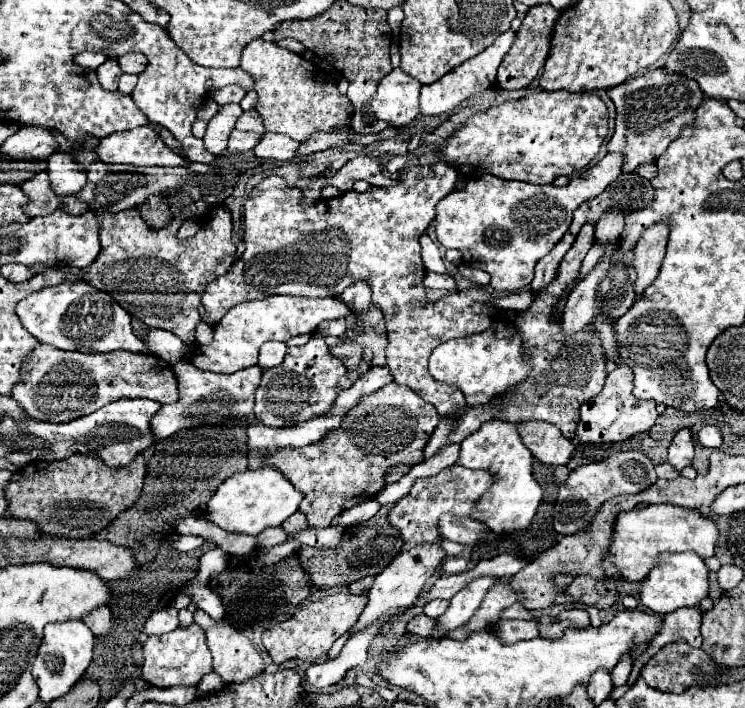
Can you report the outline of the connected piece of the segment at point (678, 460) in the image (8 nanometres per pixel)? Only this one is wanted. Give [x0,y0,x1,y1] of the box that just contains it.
[668,428,695,470]

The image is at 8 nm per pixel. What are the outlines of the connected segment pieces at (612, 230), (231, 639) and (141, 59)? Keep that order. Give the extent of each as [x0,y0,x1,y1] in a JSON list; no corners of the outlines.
[[596,212,624,242],[194,608,264,684],[118,52,148,74]]

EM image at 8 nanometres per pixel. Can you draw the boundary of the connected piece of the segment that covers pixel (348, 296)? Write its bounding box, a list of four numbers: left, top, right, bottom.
[342,282,372,312]

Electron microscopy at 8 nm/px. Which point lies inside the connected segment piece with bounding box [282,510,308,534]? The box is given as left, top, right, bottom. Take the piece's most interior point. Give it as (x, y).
(297, 521)

